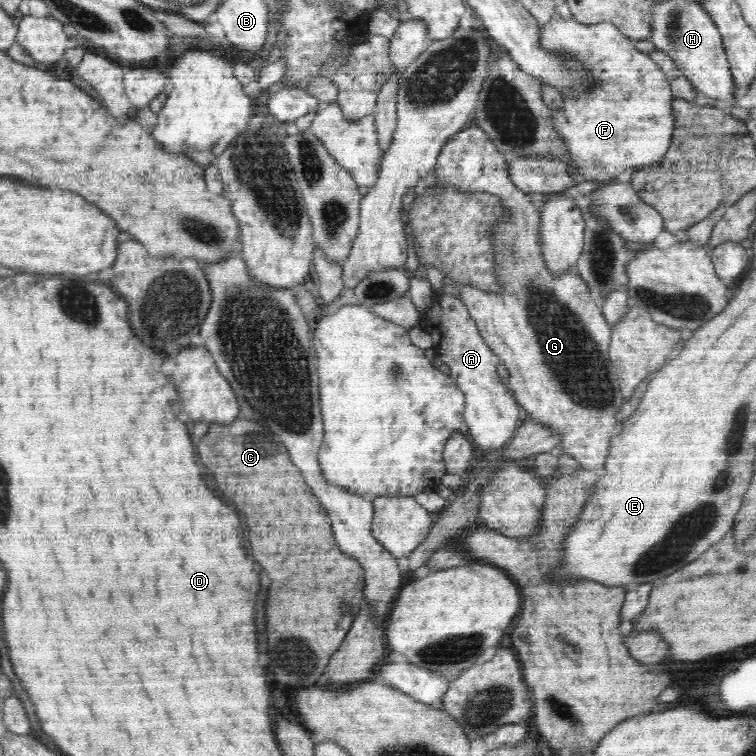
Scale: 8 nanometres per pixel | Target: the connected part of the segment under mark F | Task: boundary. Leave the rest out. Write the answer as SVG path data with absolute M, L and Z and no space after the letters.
M556 16L542 27L539 42L546 50L575 55L598 79L590 93L580 93L579 97L561 95L562 104L551 112L551 122L554 122L555 130L559 131L560 137L567 144L572 163L580 168L580 178L584 181L615 179L626 171L637 171L644 165L655 165L662 160L669 150L672 129L675 128L674 110L671 107L675 95L672 94L666 74L648 54L636 49L635 41L609 22L585 25L574 18Z

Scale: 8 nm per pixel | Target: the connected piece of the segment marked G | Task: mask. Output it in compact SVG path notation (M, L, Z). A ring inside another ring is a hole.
M468 124L466 127L464 127L462 130L460 130L459 133L456 133L454 137L452 137L444 146L444 149L442 152L440 152L440 156L437 160L435 169L432 171L432 173L436 174L436 179L438 179L438 182L440 183L452 183L452 187L456 187L459 190L462 191L487 191L488 194L500 194L500 198L504 198L504 205L508 206L508 210L512 210L512 218L508 218L508 222L500 222L500 226L496 226L496 250L500 250L500 254L494 254L494 262L495 262L495 273L496 277L498 277L498 287L500 287L500 290L497 291L484 291L478 288L478 290L471 288L470 286L458 286L458 290L460 291L460 298L461 301L467 306L467 309L469 310L470 316L474 321L476 321L476 327L478 327L478 330L480 331L480 334L482 335L482 338L484 339L484 342L492 349L492 352L494 354L498 355L498 358L500 359L499 364L504 365L509 372L509 382L506 384L508 387L510 387L511 393L515 396L515 399L518 401L518 404L526 410L528 414L530 414L530 418L534 420L534 422L537 422L537 425L540 426L545 426L545 429L548 429L549 432L556 433L556 436L558 438L558 448L560 448L561 452L564 452L566 454L569 454L570 457L574 457L574 460L578 460L578 463L580 466L582 466L582 469L586 470L594 470L594 469L599 469L600 467L604 466L604 463L607 460L607 456L609 453L609 450L611 449L611 438L618 436L618 434L621 433L621 430L623 429L623 422L618 422L616 420L617 412L618 409L622 406L622 403L625 401L624 397L622 397L622 393L620 392L620 385L619 385L619 380L616 374L616 369L612 366L612 363L610 362L609 359L609 346L610 346L610 341L611 341L611 332L612 332L612 325L608 324L608 321L606 321L606 317L602 314L601 307L599 301L597 301L596 298L594 298L594 295L589 292L589 287L585 285L583 281L581 281L581 277L577 274L576 272L576 266L569 268L568 270L565 270L563 273L560 274L560 276L555 276L548 267L546 267L546 263L544 263L544 255L542 255L542 243L541 243L541 229L540 229L540 222L539 222L539 212L538 212L538 206L534 206L532 199L531 199L531 194L522 192L518 187L514 185L514 182L509 178L509 170L506 168L506 163L507 163L508 157L505 154L501 154L493 145L492 142L489 141L488 134L484 133L484 130L480 129L478 125Z

